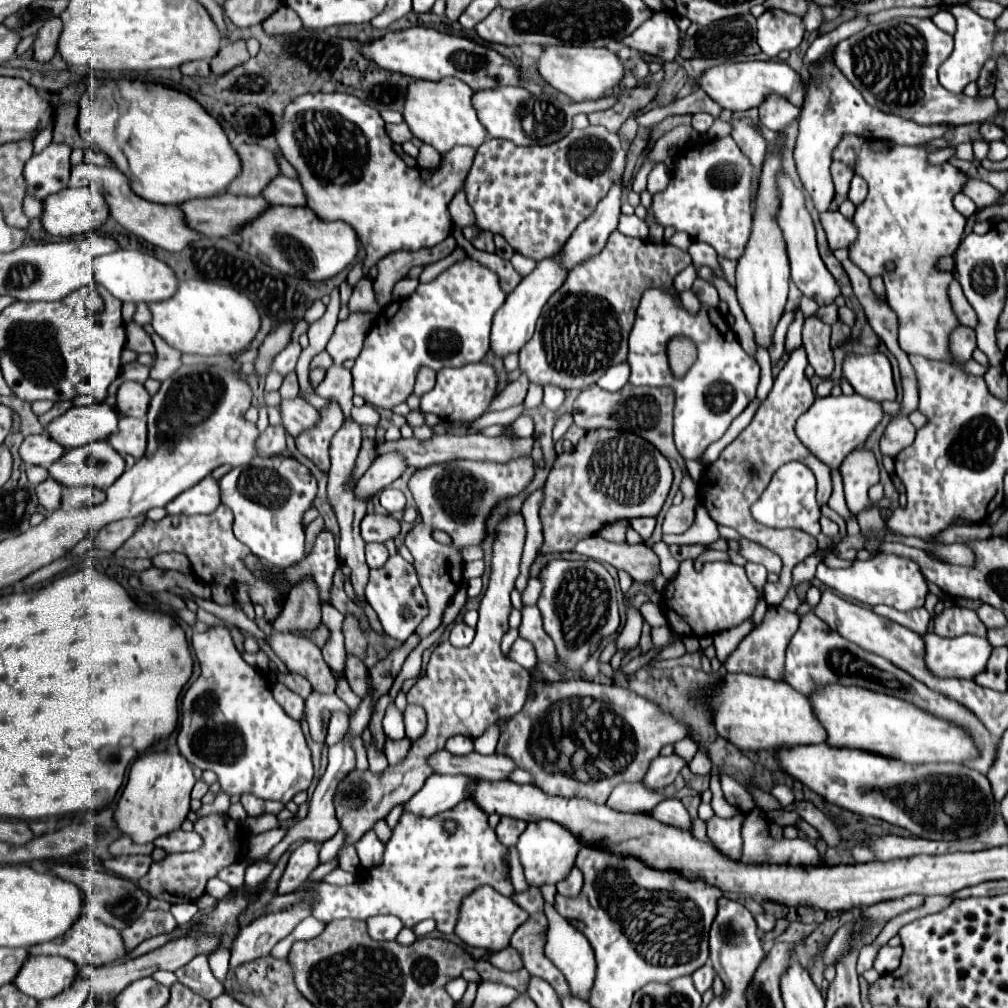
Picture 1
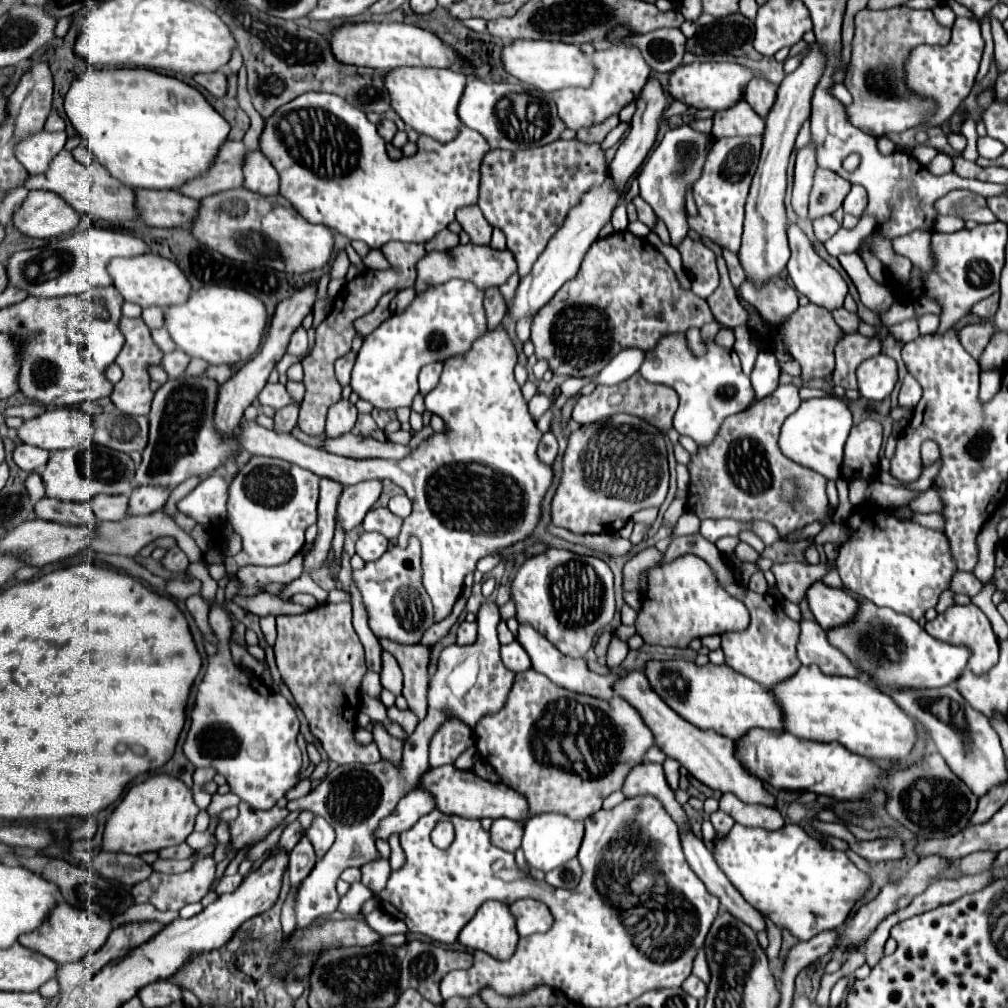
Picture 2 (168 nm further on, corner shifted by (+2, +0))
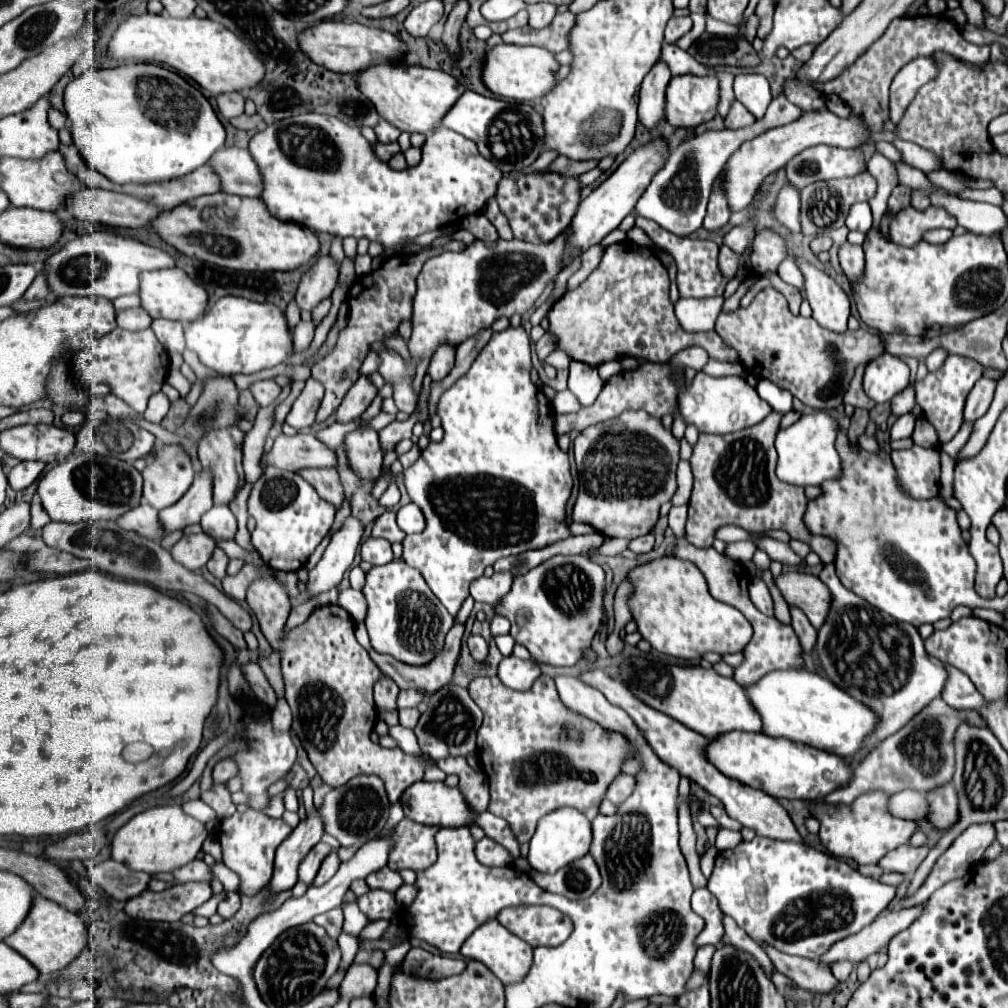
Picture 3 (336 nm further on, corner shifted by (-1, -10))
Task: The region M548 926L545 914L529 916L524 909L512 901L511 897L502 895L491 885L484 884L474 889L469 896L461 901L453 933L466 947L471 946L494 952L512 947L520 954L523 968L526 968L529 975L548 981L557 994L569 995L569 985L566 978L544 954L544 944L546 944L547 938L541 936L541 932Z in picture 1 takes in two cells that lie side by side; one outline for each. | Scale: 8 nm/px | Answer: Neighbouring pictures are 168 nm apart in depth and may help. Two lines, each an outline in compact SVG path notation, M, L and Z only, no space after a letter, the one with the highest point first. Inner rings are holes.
M480 885L469 896L463 898L459 907L454 932L467 946L489 951L500 951L509 947L512 934L529 918L529 914L516 905L511 897L502 895L491 885Z
M545 914L529 916L512 934L509 947L520 954L523 968L526 968L529 975L548 981L557 994L569 995L566 978L544 954L544 944L547 938L541 936L541 932L548 926Z

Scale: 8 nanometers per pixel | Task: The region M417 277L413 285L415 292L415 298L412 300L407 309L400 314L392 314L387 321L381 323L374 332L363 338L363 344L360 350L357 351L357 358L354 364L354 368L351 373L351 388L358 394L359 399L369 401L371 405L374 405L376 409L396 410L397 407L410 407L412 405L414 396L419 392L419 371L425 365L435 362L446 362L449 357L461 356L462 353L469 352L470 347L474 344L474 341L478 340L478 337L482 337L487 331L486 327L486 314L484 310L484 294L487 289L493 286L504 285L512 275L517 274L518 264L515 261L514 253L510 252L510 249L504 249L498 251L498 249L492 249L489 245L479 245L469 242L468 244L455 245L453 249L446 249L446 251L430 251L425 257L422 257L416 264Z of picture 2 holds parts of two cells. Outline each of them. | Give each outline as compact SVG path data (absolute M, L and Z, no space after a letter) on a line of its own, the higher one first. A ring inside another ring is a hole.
M469 242L468 244L455 245L453 249L446 251L430 251L425 257L422 257L416 264L417 277L413 285L415 296L425 293L428 288L437 287L446 284L451 279L460 279L470 281L477 286L477 289L483 292L493 286L504 285L512 275L517 274L518 264L515 261L514 253L510 249L498 251L492 249L489 245L479 245Z
M451 279L446 284L428 288L425 293L415 296L412 304L403 313L392 314L374 332L363 338L351 373L351 388L360 396L359 399L369 401L376 409L396 410L397 407L410 407L414 396L419 392L419 371L422 367L430 363L446 362L449 357L469 352L474 341L486 333L484 294L485 292L477 289L470 281Z

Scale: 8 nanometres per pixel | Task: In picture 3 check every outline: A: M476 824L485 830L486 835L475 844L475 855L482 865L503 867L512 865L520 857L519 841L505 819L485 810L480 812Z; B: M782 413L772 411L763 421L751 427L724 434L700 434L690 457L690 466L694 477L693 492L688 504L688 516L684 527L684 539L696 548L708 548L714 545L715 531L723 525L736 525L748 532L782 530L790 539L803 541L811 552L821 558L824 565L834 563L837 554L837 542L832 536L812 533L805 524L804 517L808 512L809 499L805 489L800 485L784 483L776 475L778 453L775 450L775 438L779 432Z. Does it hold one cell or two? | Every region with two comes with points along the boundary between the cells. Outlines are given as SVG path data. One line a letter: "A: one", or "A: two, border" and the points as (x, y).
A: two, border (485, 836), (489, 836), (498, 842), (515, 859)
B: one

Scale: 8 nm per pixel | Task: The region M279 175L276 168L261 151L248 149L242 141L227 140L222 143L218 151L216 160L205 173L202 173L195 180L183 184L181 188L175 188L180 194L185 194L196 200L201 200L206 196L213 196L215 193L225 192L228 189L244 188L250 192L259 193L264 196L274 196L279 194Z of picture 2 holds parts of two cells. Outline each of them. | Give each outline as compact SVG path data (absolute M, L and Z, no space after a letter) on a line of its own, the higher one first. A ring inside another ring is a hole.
M224 141L212 166L197 179L175 190L185 194L186 197L200 201L215 193L243 187L243 164L249 152L250 149L242 141Z
M252 150L243 164L244 188L264 196L279 194L279 175L261 151Z

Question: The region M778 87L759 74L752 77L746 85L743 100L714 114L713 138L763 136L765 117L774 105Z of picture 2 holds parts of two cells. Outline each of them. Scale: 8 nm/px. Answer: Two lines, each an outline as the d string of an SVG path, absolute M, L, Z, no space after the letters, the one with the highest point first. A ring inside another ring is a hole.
M758 74L747 83L743 101L750 104L750 107L754 109L755 113L758 113L759 117L765 118L774 105L778 87L779 85L771 83Z
M738 101L713 117L711 135L714 139L727 136L763 136L765 118L759 117L746 101Z

